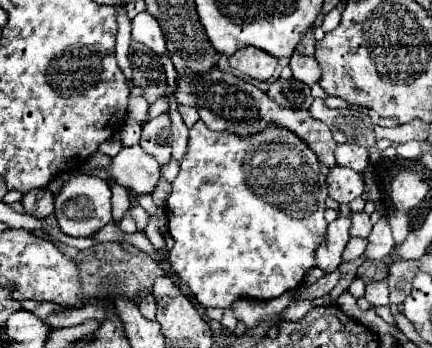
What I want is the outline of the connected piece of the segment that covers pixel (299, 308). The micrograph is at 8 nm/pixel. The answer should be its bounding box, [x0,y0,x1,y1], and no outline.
[282,300,314,322]

